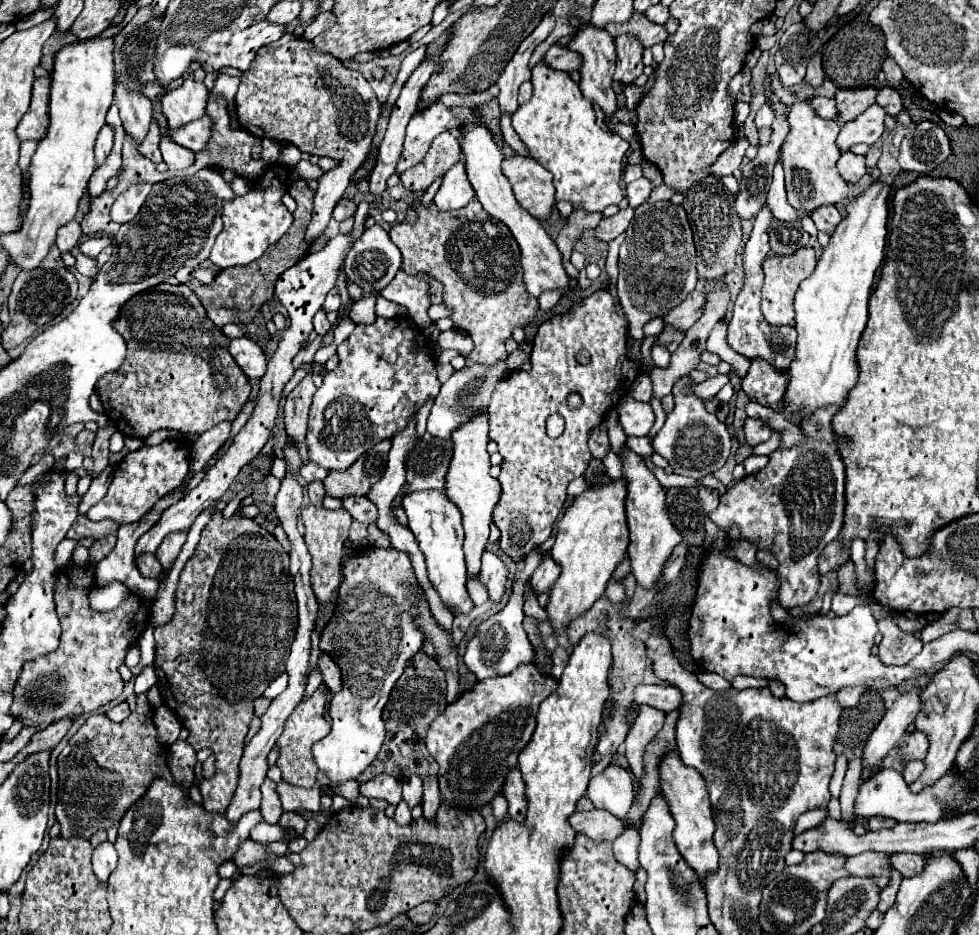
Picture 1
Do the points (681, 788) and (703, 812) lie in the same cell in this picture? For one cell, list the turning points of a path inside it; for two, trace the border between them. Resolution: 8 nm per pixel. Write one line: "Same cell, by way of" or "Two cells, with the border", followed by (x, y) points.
Same cell, by way of (689, 803)

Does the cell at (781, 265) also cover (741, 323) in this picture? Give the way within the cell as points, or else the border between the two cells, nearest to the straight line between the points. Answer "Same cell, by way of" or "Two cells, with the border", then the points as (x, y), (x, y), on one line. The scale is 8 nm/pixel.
Two cells, with the border (771, 254), (767, 255), (763, 263), (763, 275), (765, 275), (765, 278), (761, 289), (760, 310), (768, 324), (775, 327), (794, 325)

